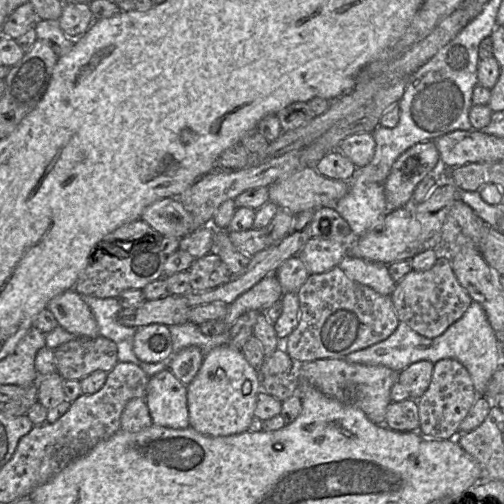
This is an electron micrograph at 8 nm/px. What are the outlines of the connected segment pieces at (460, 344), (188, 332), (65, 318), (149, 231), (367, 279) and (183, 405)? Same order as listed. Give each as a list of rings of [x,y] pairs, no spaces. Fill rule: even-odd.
[[[472,301],[463,316],[436,338],[421,336],[400,322],[395,332],[387,339],[353,352],[345,359],[351,363],[385,366],[395,372],[401,372],[411,364],[423,360],[435,364],[443,359],[455,359],[469,372],[477,395],[485,396],[491,377],[502,364],[502,352],[483,307]]]
[[[190,322],[170,325],[168,328],[172,337],[173,354],[189,346],[197,346],[206,354],[215,347],[229,345],[229,328],[217,336],[204,335],[198,325]]]
[[[73,289],[52,298],[46,308],[53,313],[60,326],[75,336],[95,338],[100,335],[89,306]]]
[[[138,219],[136,221],[124,224],[113,232],[107,234],[98,244],[96,250],[101,250],[104,253],[112,254],[115,252],[115,250],[111,247],[112,242],[138,242],[138,244],[134,245],[136,249],[138,246],[145,243],[154,242],[156,244],[160,244],[162,237],[163,236],[154,230],[148,223]],[[141,240],[144,240],[145,242],[139,243]]]
[[[346,255],[338,267],[352,280],[370,287],[377,293],[391,296],[396,282],[388,271],[388,265]]]
[[[169,369],[150,377],[144,399],[153,424],[172,429],[190,427],[187,386]]]

